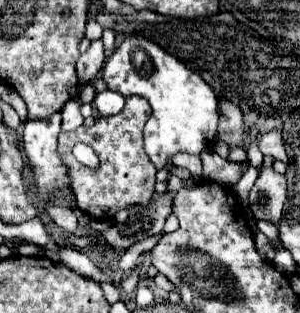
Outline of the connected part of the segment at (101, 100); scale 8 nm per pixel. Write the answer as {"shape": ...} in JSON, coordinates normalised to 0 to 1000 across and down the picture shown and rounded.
{"shape":[[[343,291],[343,297],[323,297],[310,335],[317,335],[313,345],[327,355],[330,374],[360,374],[407,355],[417,310],[403,310],[397,297],[380,291]]]}

